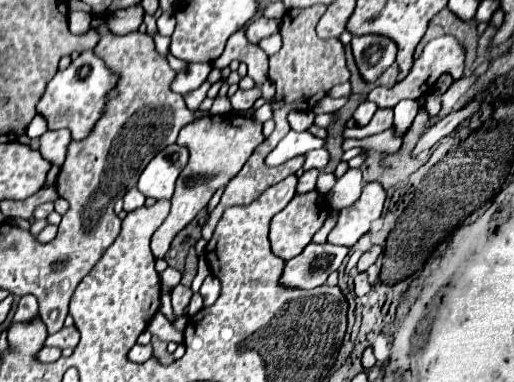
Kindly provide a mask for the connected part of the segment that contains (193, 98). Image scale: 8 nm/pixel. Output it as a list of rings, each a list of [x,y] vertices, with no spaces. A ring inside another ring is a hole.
[[[206,81],[206,83],[202,83],[198,89],[194,89],[194,91],[190,91],[188,95],[184,95],[184,101],[186,101],[186,105],[188,105],[188,109],[192,109],[192,111],[196,111],[198,107],[200,107],[200,103],[206,99],[206,93],[208,93],[208,89],[210,89],[210,83]]]

